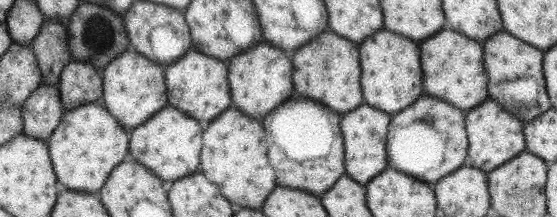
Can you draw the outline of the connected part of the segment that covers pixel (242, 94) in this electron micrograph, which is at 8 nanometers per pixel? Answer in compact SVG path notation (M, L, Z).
M262 41L243 54L236 54L226 61L229 107L240 110L245 116L262 119L274 107L288 99L293 91L291 82L292 64L290 54Z

